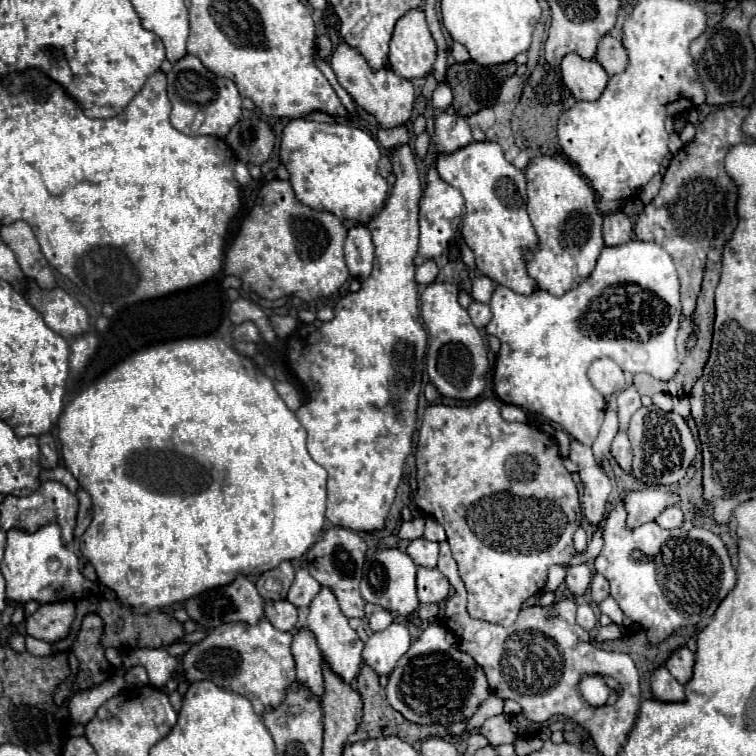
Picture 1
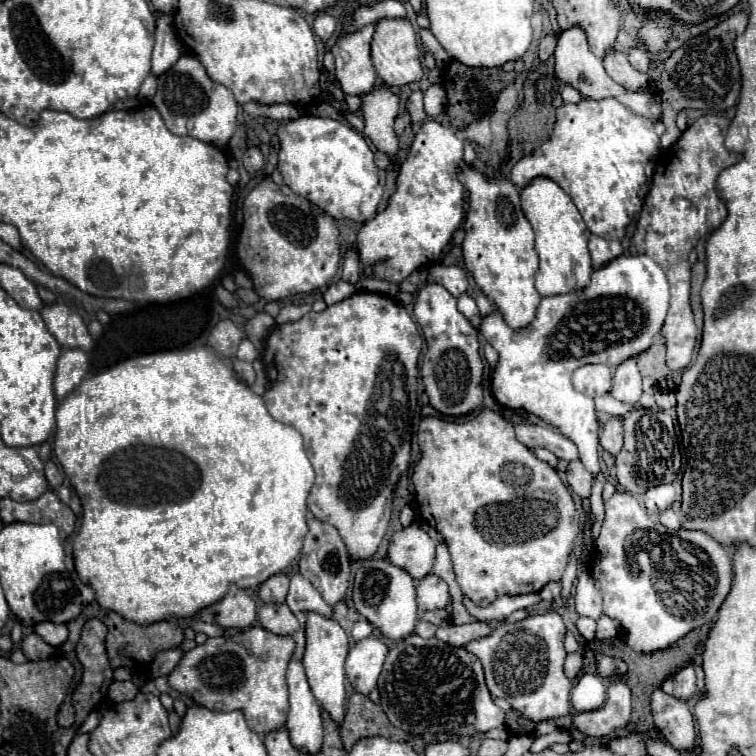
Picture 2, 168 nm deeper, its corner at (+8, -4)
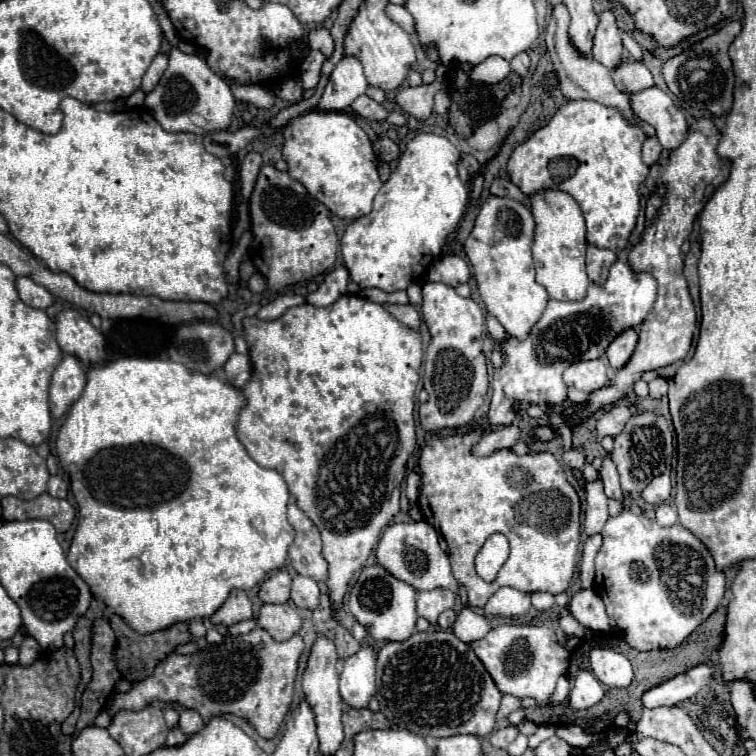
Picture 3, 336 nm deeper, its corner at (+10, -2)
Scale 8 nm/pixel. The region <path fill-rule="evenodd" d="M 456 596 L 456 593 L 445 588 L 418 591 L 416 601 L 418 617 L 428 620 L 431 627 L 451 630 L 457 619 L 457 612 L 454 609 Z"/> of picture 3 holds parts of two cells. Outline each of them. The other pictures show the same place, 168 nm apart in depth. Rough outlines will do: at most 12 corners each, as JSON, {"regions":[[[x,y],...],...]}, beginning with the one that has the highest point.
{"regions":[[[445,588],[418,591],[416,612],[431,627],[457,594]],[[455,609],[444,610],[437,619],[440,630],[451,630]]]}

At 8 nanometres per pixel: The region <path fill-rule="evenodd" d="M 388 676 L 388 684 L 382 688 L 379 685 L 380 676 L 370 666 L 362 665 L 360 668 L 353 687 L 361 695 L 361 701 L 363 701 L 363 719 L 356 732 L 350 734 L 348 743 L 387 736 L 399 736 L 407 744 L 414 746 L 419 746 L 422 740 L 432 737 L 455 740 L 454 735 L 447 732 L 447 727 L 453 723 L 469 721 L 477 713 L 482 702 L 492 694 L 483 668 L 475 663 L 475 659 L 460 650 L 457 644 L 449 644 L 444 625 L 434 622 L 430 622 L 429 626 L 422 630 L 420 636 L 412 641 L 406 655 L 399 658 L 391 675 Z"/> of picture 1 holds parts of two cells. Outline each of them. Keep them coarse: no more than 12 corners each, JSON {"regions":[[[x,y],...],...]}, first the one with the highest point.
{"regions":[[[430,622],[384,689],[413,724],[469,721],[483,668]],[[370,666],[353,687],[363,719],[348,743],[399,736],[419,746],[432,737],[455,740],[441,724],[413,724],[388,703]]]}

